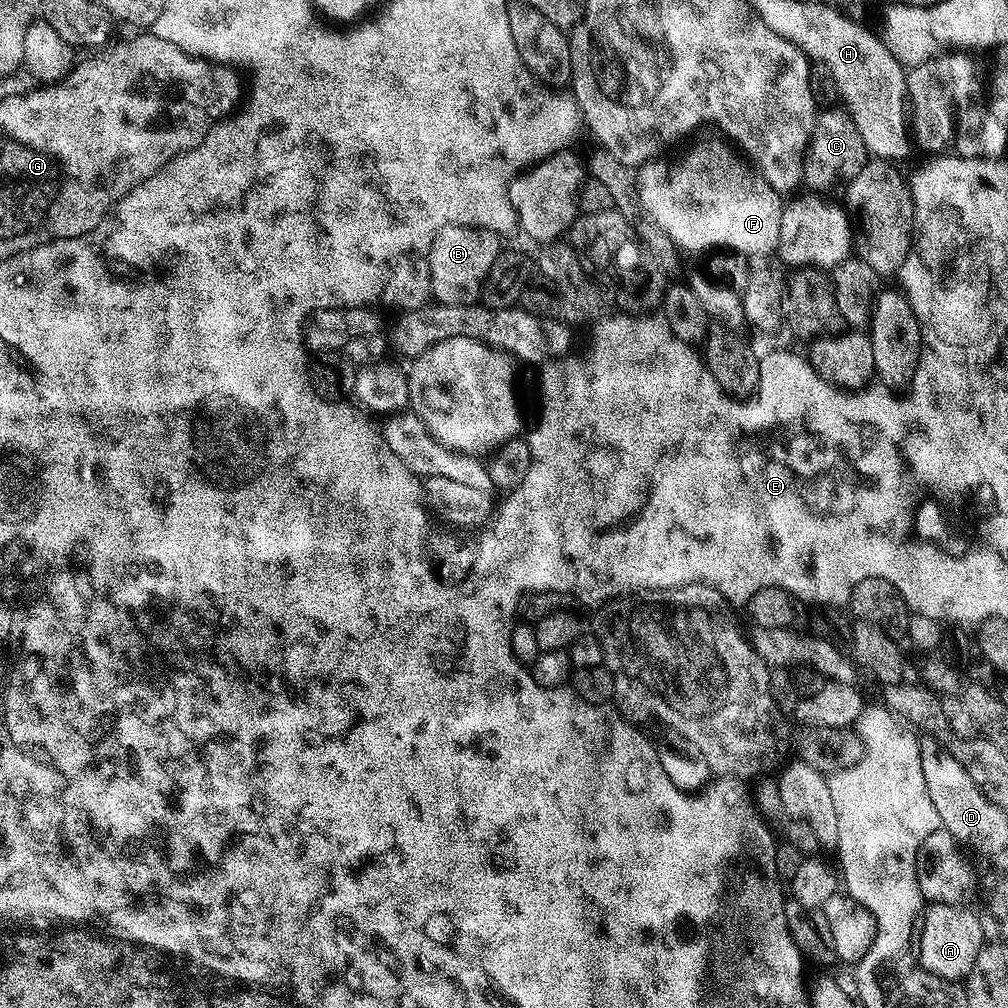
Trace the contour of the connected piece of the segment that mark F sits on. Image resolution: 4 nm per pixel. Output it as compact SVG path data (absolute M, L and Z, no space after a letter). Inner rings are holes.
M727 139L700 140L684 152L681 160L669 166L664 158L641 164L634 176L634 195L649 221L655 224L677 249L703 254L713 248L733 248L749 258L760 256L777 247L779 243L781 195L773 191L756 171L738 155L737 149Z

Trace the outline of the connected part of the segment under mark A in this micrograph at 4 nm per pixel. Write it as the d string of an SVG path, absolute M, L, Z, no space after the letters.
M929 903L920 913L918 935L914 940L914 948L920 951L919 967L938 978L963 981L970 970L974 970L974 962L978 962L978 954L985 943L980 917L968 906Z

